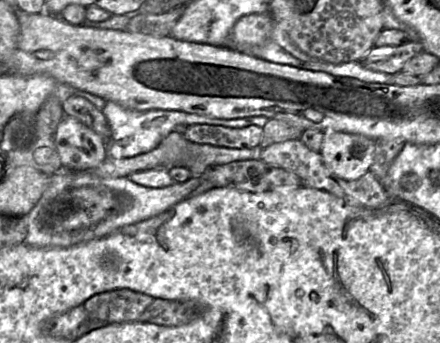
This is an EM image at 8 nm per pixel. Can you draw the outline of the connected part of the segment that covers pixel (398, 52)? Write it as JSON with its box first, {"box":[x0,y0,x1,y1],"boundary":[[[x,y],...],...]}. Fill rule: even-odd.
{"box":[360,40,423,74],"boundary":[[[418,40],[408,41],[399,46],[373,46],[360,62],[369,70],[395,74],[402,70],[409,59],[421,52],[423,46]]]}

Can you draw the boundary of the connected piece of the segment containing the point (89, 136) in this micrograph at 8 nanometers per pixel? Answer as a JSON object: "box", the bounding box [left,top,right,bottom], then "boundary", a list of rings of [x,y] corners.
{"box":[54,116,107,171],"boundary":[[[70,116],[57,126],[54,143],[65,169],[91,171],[107,160],[106,141]]]}

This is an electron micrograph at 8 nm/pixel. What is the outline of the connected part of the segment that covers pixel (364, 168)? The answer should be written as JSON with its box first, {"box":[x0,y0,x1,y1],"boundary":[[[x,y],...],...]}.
{"box":[320,132,376,181],"boundary":[[[323,132],[320,154],[337,177],[355,181],[370,171],[376,141],[361,134]]]}

